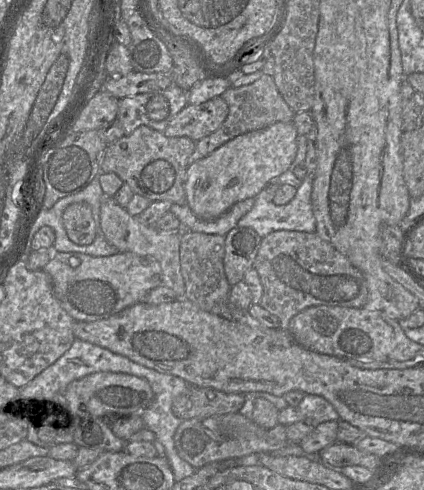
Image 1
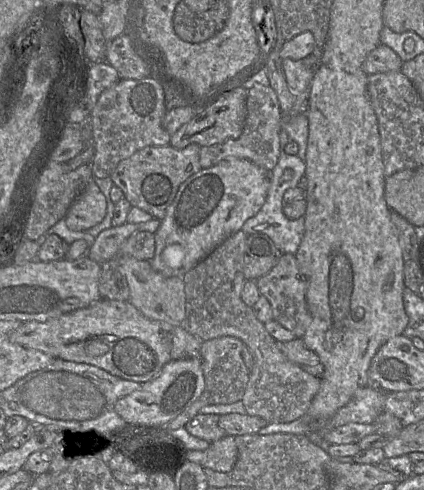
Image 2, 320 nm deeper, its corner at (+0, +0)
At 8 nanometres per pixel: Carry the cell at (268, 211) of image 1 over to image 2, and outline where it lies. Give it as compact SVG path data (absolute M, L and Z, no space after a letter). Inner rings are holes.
M281 130L279 134L280 155L279 160L274 169L270 173L270 187L267 193L267 198L259 210L259 212L249 218L242 226L241 231L245 234L261 233L267 235L276 245L276 247L283 253L296 254L300 246L305 232L305 218L304 216L291 220L283 213L283 196L287 189L294 188L298 185L300 179L305 176L306 164L299 158L298 155L288 155L285 152L285 146L290 141L288 134ZM286 169L293 171L293 176L288 181L283 181L282 175Z

